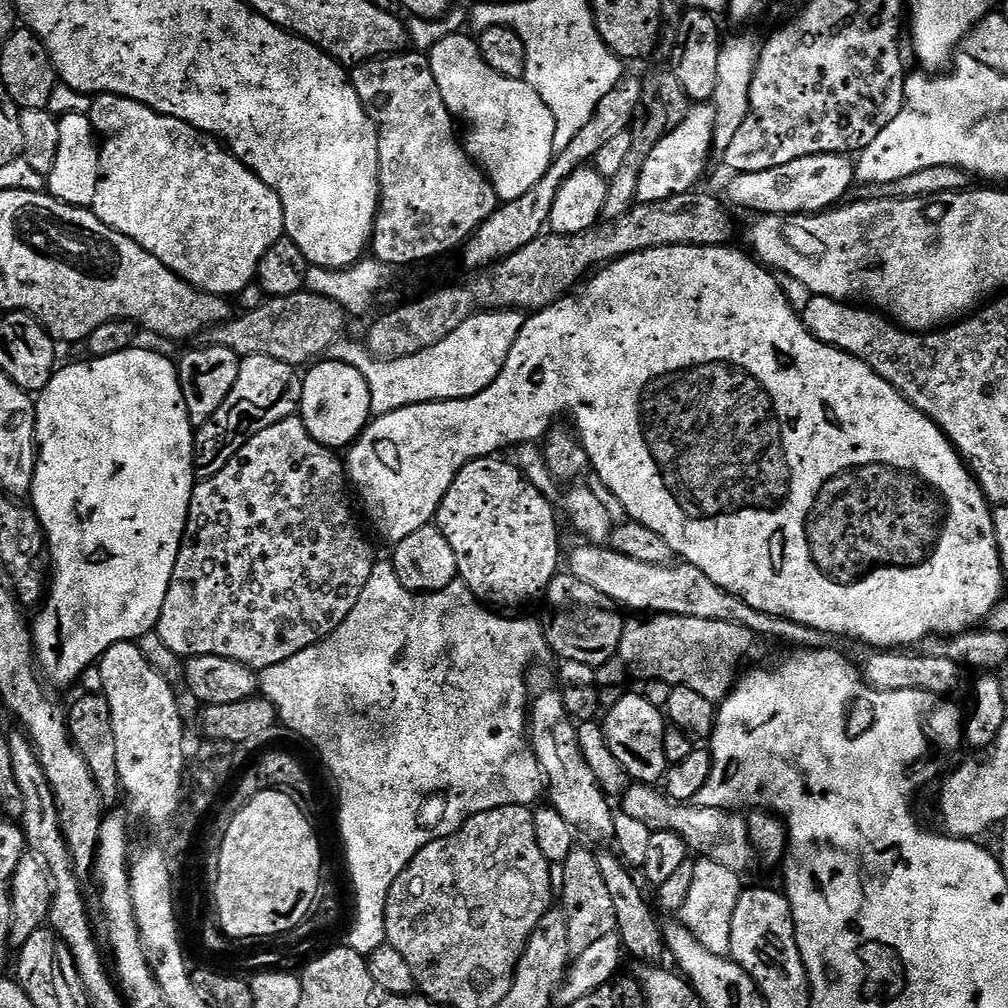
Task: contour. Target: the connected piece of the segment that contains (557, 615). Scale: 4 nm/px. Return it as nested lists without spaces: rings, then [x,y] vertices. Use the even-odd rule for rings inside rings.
[[[557,574],[550,582],[546,605],[552,613],[546,628],[546,644],[560,655],[561,661],[573,660],[599,666],[613,659],[620,647],[626,623],[621,609],[606,594],[594,590],[586,582],[571,574]]]

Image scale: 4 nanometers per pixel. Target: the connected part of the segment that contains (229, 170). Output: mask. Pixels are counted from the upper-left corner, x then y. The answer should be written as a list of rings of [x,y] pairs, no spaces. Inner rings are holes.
[[[100,94],[95,97],[96,100],[92,104],[92,109],[87,109],[86,115],[92,119],[92,127],[96,129],[99,139],[102,141],[100,144],[100,181],[98,182],[98,190],[94,194],[94,202],[92,203],[91,210],[97,216],[102,223],[106,226],[110,226],[114,230],[118,230],[122,234],[126,234],[134,242],[138,242],[138,246],[142,246],[150,254],[154,254],[154,258],[158,258],[163,262],[163,264],[171,270],[174,274],[178,274],[186,281],[187,284],[192,284],[196,288],[199,288],[201,292],[208,292],[211,296],[222,296],[225,298],[236,298],[242,290],[246,290],[246,286],[250,286],[257,279],[260,263],[262,258],[266,258],[266,254],[272,247],[278,243],[278,241],[285,239],[284,234],[284,215],[282,214],[282,202],[278,198],[278,194],[270,186],[266,186],[266,182],[262,182],[262,178],[258,178],[256,173],[248,169],[244,163],[239,160],[236,156],[233,156],[231,152],[228,151],[227,147],[221,141],[217,140],[214,136],[207,136],[204,132],[199,132],[199,130],[192,124],[187,124],[182,122],[178,118],[173,116],[167,116],[161,112],[155,112],[153,108],[148,108],[144,104],[139,104],[134,102],[130,98],[125,96],[114,96],[111,94]]]

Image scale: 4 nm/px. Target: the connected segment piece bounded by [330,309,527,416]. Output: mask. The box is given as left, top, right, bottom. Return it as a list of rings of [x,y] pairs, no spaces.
[[[492,309],[491,312],[476,313],[437,345],[419,351],[410,358],[380,360],[361,341],[352,340],[337,341],[330,350],[330,356],[331,359],[354,366],[367,378],[372,413],[384,416],[408,405],[468,400],[488,389],[501,373],[526,320],[527,315],[517,309]]]

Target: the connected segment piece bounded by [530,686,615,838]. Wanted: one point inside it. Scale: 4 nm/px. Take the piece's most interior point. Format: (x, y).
(576, 794)

